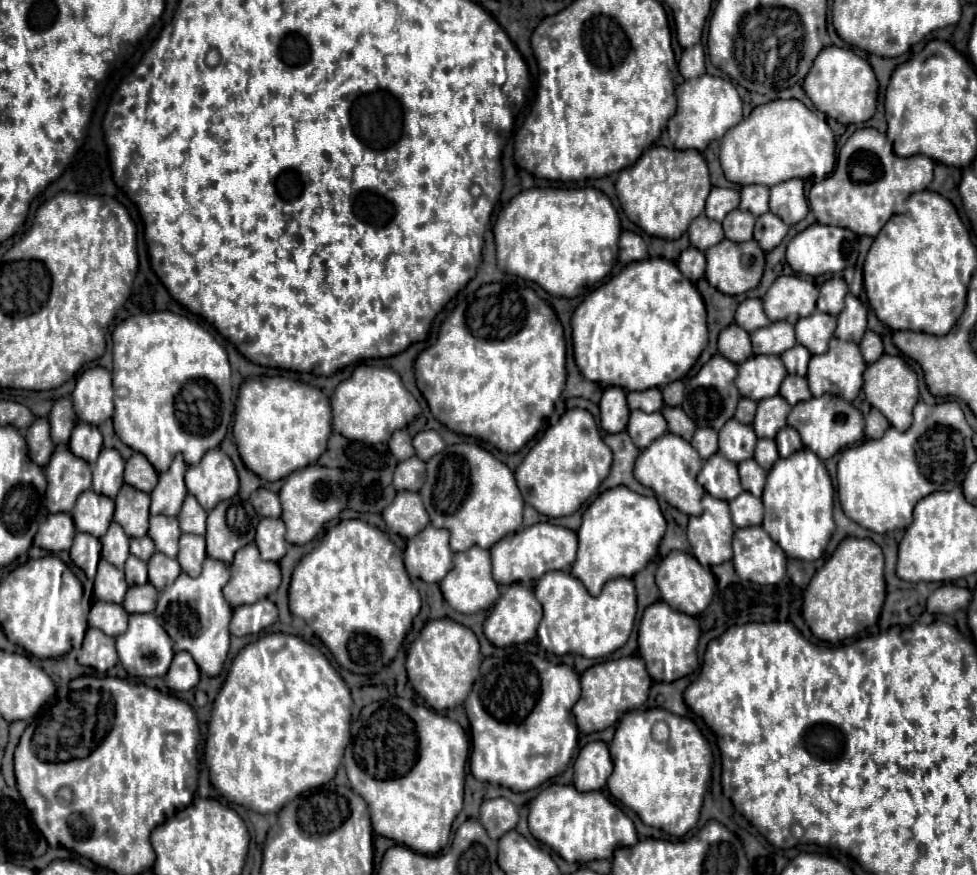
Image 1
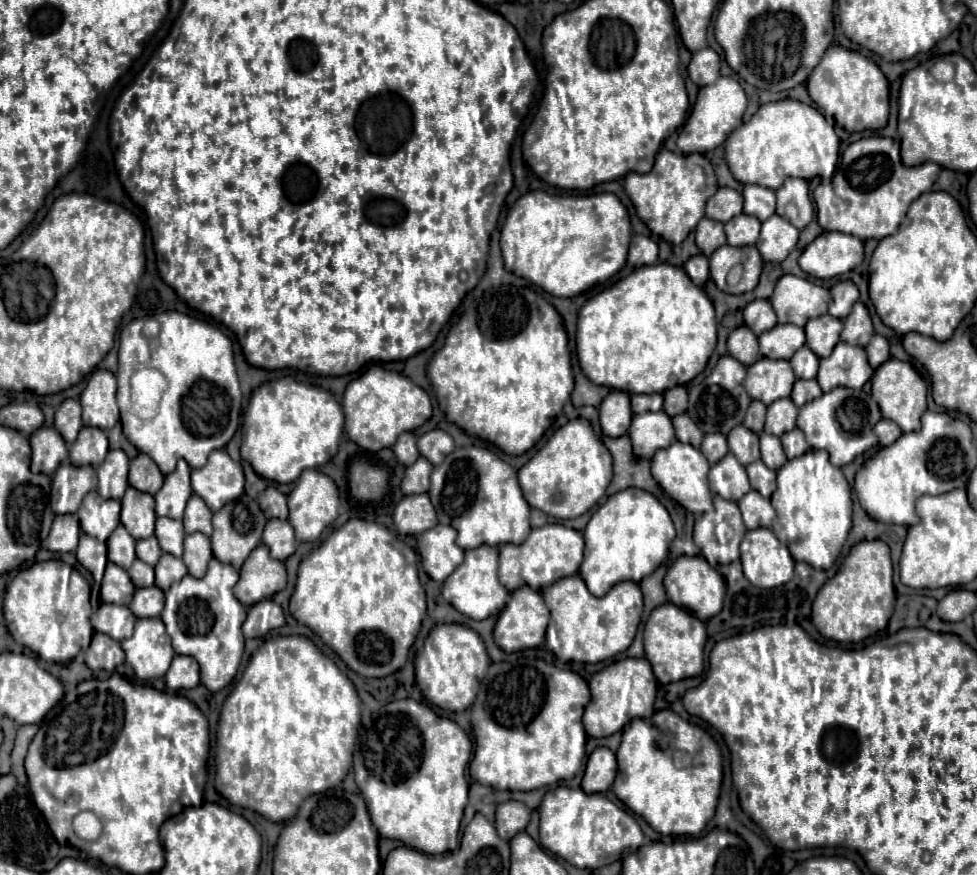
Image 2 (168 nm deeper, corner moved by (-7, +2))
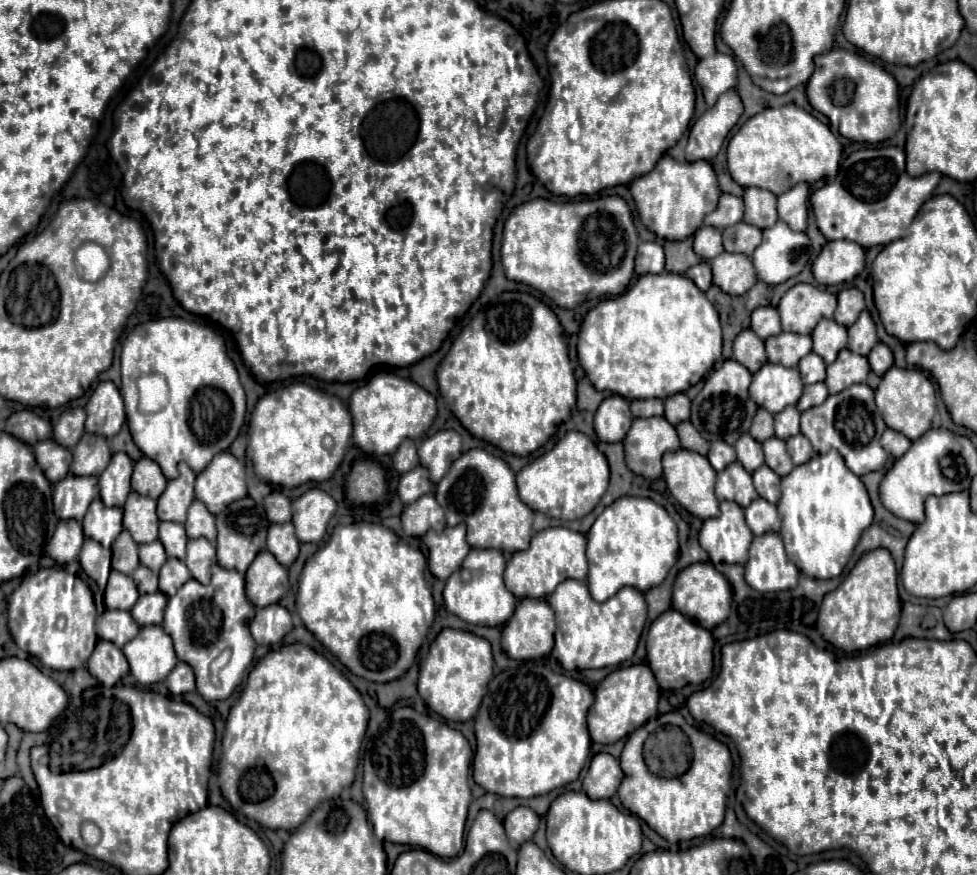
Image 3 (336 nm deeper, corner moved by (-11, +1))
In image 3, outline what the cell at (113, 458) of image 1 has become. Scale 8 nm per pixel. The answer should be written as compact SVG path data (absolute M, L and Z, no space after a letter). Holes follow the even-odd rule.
M125 452L113 454L109 466L99 476L101 500L105 502L105 506L121 508L125 504L125 498L131 492L131 472L133 460Z

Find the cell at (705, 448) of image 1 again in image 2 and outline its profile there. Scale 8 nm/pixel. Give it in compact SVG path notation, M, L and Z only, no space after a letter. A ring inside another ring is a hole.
M711 433L703 437L703 445L701 445L701 453L707 457L707 461L711 465L715 465L721 457L725 457L729 451L727 447L727 437L721 437L721 433Z

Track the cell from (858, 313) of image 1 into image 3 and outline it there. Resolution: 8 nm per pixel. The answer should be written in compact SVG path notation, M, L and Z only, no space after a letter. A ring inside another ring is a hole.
M863 310L853 326L849 326L849 350L867 356L869 350L877 344L875 322L867 310Z

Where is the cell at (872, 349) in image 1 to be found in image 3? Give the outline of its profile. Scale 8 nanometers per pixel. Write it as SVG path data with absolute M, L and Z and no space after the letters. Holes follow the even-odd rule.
M879 342L871 352L869 352L869 364L871 364L871 370L877 374L877 376L883 376L885 370L889 370L893 366L893 352L889 350L887 344Z

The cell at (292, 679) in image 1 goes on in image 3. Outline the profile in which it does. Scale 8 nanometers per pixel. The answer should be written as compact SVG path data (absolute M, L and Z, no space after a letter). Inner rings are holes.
M299 642L271 650L249 672L247 684L225 724L219 760L223 796L243 816L267 828L295 830L319 802L338 798L343 788L353 784L367 720L369 710L359 690L325 656Z

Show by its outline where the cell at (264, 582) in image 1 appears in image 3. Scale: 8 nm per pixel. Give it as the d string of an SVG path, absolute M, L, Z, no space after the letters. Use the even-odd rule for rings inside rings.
M261 550L249 566L245 576L245 592L249 602L263 608L269 604L277 604L289 590L287 568L281 566L269 550Z

